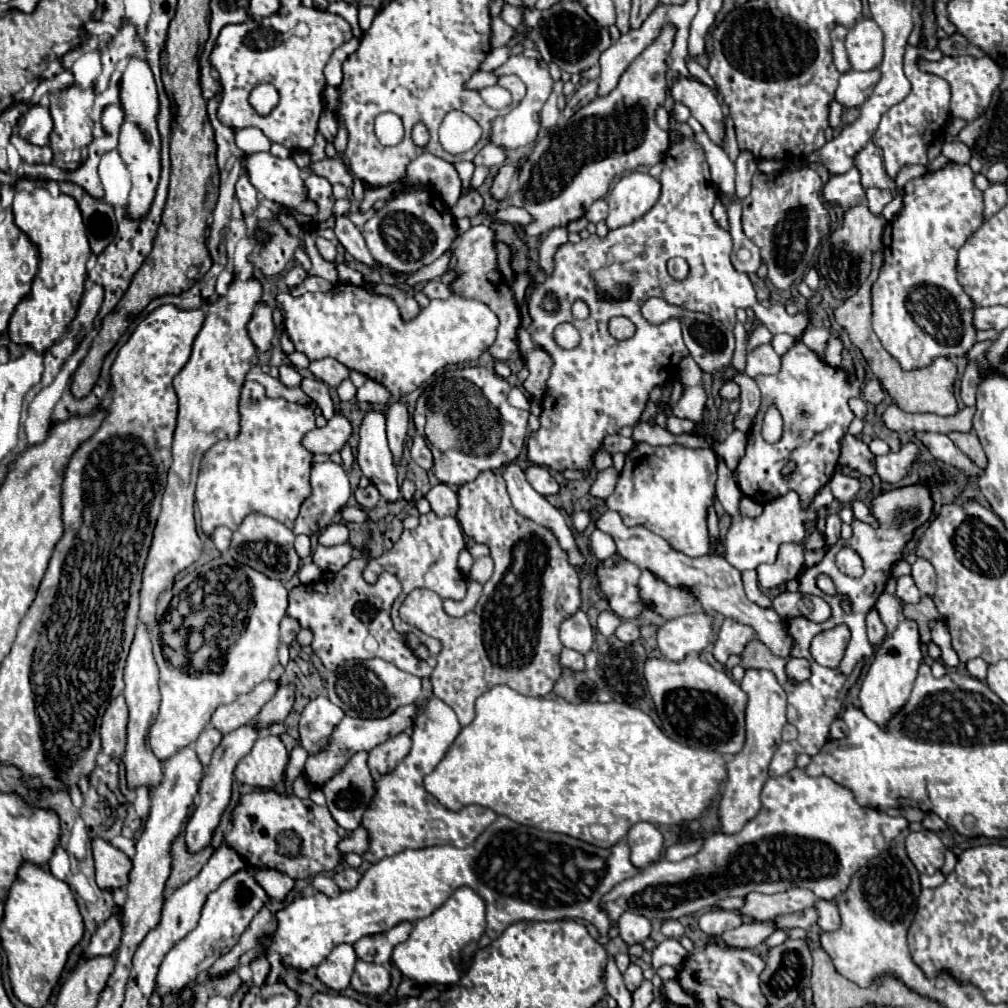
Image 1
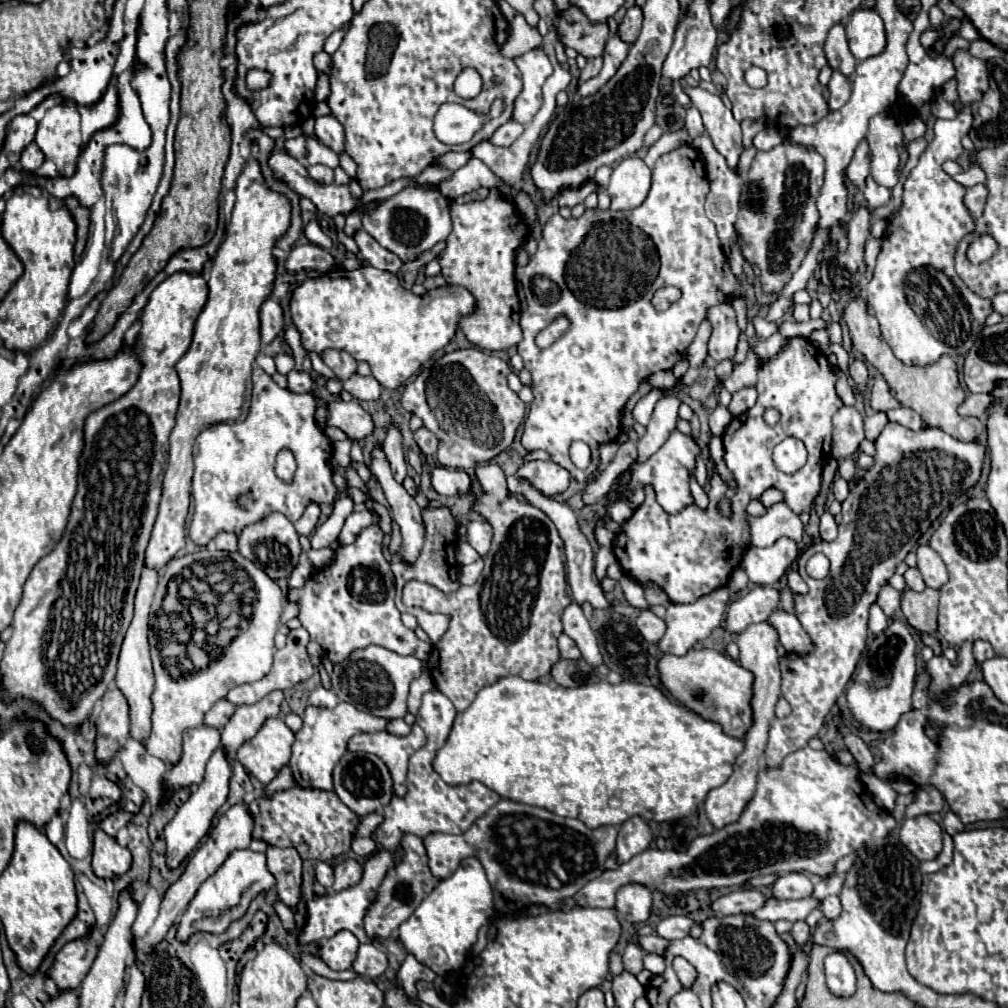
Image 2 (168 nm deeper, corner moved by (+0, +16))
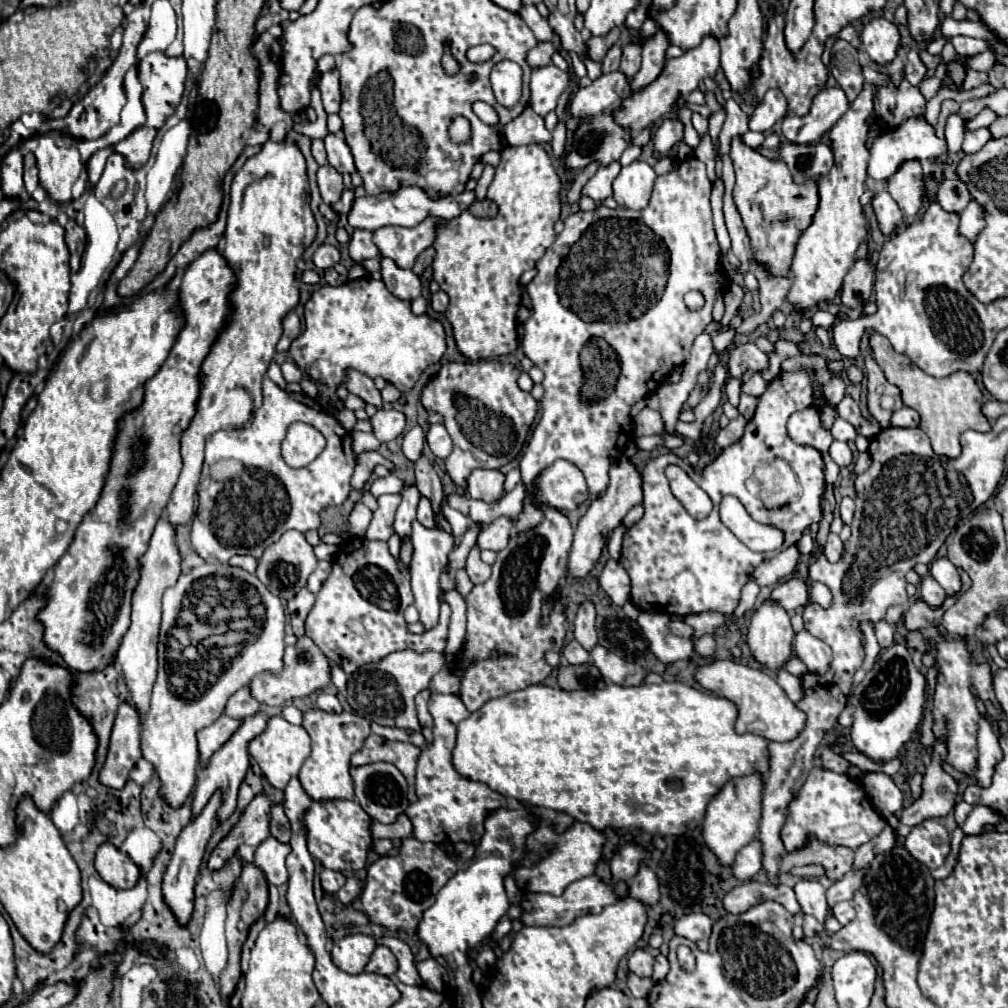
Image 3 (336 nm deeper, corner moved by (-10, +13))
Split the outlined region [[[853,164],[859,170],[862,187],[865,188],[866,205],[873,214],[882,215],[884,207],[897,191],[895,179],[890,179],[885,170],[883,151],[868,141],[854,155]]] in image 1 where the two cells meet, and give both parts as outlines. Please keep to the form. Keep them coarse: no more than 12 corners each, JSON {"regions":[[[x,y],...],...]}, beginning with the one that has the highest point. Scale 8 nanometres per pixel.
{"regions":[[[872,141],[853,157],[862,187],[896,192],[883,151]],[[865,189],[865,202],[873,214],[882,215],[893,199],[889,189]]]}

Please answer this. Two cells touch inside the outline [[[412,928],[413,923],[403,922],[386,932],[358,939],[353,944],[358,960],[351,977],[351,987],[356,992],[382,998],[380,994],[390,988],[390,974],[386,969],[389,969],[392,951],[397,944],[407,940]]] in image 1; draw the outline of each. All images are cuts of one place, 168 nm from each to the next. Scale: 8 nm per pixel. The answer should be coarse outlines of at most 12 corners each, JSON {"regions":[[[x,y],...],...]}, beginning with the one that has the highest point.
{"regions":[[[413,923],[358,939],[356,957],[388,966],[394,947],[407,940]],[[358,959],[351,987],[382,998],[390,988],[388,966]]]}

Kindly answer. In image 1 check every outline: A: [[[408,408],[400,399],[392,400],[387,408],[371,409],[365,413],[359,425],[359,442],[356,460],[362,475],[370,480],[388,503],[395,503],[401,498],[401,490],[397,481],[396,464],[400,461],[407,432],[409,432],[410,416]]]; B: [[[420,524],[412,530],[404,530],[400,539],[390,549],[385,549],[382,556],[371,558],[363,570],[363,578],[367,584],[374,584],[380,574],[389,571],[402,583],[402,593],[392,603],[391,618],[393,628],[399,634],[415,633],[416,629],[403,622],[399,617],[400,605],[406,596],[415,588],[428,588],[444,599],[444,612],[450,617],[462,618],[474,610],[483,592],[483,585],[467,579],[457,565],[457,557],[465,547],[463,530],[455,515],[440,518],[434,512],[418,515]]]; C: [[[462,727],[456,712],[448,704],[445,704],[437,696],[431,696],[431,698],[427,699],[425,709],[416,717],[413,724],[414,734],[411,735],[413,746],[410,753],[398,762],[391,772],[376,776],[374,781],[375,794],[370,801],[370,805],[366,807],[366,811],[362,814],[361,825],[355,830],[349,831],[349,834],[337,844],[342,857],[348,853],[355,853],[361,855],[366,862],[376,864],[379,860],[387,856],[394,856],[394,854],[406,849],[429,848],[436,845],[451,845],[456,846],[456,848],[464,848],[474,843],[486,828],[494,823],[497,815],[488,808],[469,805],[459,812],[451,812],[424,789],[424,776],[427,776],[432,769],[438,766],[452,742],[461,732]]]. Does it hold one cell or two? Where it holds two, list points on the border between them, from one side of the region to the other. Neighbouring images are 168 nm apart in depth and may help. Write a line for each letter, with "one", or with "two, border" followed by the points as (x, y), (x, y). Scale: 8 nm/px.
A: two, border (386, 408), (385, 432), (387, 444), (396, 463)
B: two, border (467, 579), (466, 591), (462, 597), (459, 599), (446, 598), (444, 600)
C: two, border (361, 825), (367, 834), (368, 840), (368, 845), (361, 855)

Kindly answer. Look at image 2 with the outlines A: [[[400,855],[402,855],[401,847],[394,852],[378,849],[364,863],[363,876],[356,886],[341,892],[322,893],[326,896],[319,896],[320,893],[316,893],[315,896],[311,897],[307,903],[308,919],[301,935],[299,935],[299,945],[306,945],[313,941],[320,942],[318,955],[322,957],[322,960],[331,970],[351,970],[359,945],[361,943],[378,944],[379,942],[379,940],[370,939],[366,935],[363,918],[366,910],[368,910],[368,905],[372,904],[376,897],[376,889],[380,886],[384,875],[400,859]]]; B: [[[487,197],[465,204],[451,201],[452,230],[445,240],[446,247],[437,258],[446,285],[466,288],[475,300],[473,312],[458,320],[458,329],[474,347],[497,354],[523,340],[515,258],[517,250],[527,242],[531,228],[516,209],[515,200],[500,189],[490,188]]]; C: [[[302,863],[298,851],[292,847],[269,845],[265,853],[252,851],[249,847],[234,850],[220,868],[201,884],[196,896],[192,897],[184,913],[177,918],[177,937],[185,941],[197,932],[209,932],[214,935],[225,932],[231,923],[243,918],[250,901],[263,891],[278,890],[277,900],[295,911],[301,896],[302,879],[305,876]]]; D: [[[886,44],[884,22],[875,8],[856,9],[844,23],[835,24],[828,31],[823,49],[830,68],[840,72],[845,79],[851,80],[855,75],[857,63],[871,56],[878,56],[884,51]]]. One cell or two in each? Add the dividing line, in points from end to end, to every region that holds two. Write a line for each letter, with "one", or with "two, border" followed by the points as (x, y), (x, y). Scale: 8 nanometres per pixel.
A: two, border (320, 942), (340, 929), (347, 929), (360, 943)
B: one
C: two, border (265, 853), (267, 867), (275, 879), (274, 889)
D: two, border (844, 23), (844, 32), (849, 50), (858, 61)

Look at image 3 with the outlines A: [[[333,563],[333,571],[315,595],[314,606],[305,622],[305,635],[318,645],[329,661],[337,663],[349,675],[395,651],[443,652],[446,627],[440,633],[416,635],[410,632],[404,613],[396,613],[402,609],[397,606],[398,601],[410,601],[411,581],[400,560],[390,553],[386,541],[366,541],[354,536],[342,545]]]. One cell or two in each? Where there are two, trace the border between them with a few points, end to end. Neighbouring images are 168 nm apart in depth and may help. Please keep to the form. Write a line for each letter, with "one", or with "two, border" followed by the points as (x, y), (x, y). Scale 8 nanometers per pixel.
A: one

